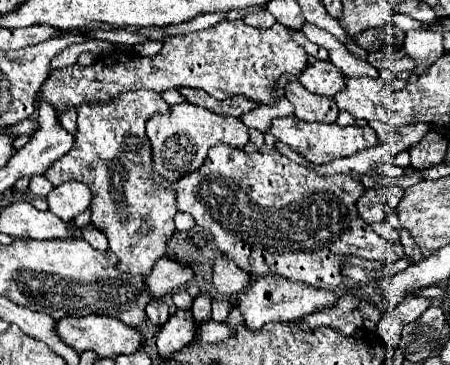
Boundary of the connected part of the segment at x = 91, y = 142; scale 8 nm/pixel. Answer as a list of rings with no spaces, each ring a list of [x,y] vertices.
[[[151,90],[125,92],[121,98],[113,98],[113,102],[83,104],[79,106],[73,148],[45,172],[53,186],[77,180],[91,188],[91,222],[107,236],[109,248],[119,258],[117,268],[129,274],[149,274],[153,264],[165,254],[167,242],[175,232],[175,186],[155,174],[145,134],[145,122],[153,114],[167,112],[169,104]]]

